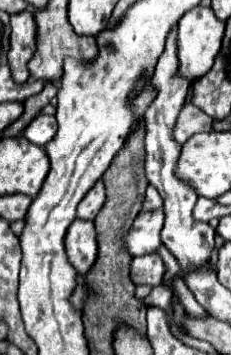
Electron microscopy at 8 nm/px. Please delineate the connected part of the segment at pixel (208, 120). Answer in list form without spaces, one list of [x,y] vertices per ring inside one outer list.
[[[190,87],[190,93],[186,95],[184,107],[182,107],[182,111],[178,115],[178,121],[176,121],[176,127],[174,127],[174,141],[184,143],[194,133],[210,131],[212,123],[214,123],[212,117],[208,117],[206,113],[200,113],[200,109],[196,109],[192,105],[192,87]]]

